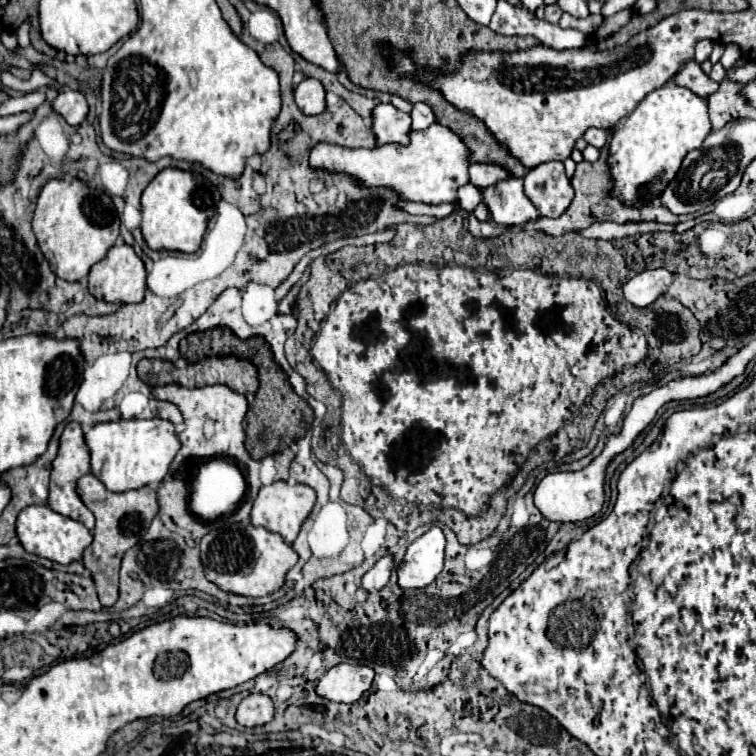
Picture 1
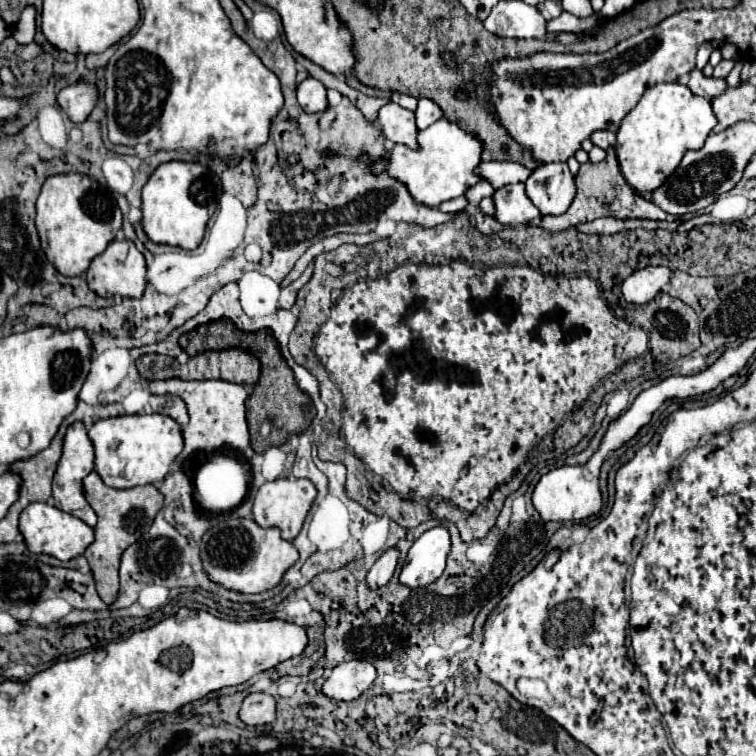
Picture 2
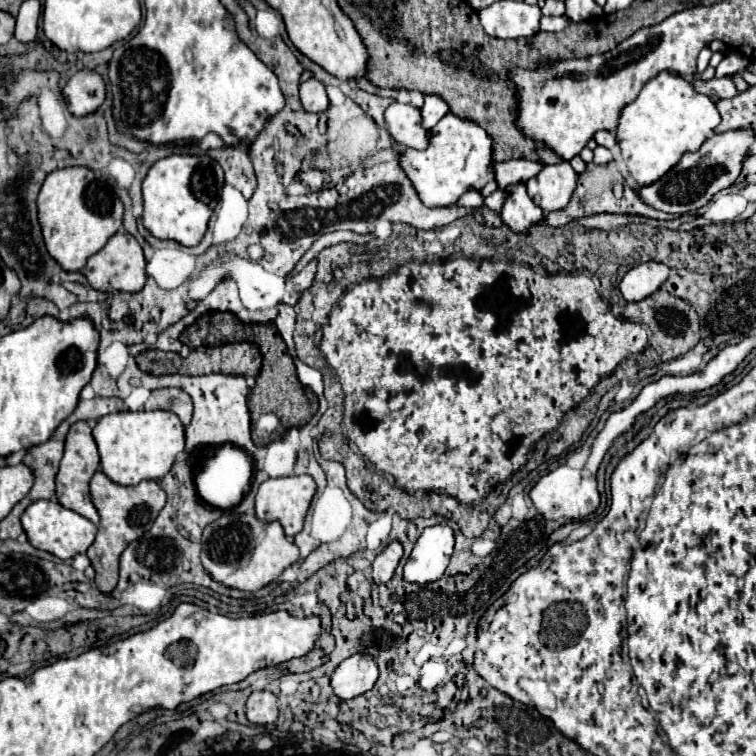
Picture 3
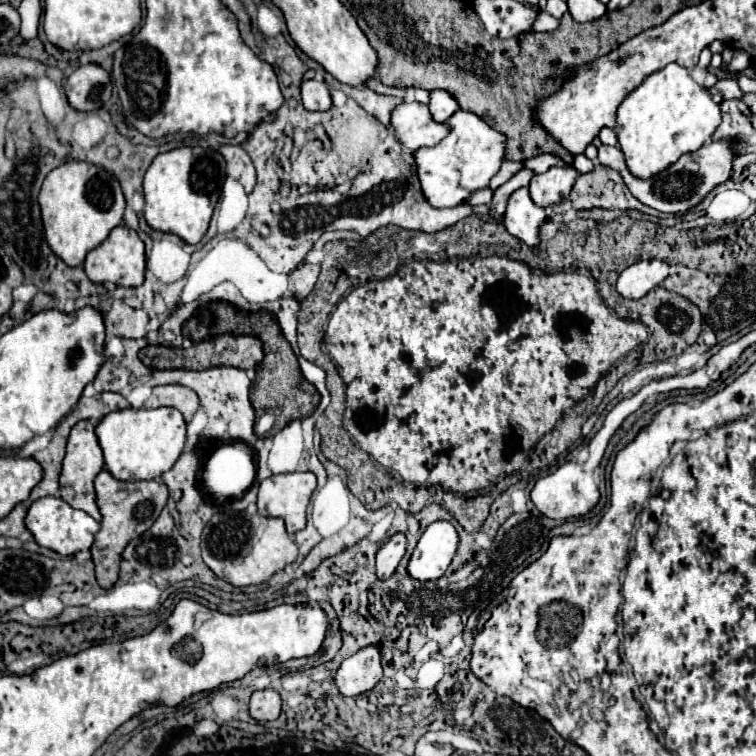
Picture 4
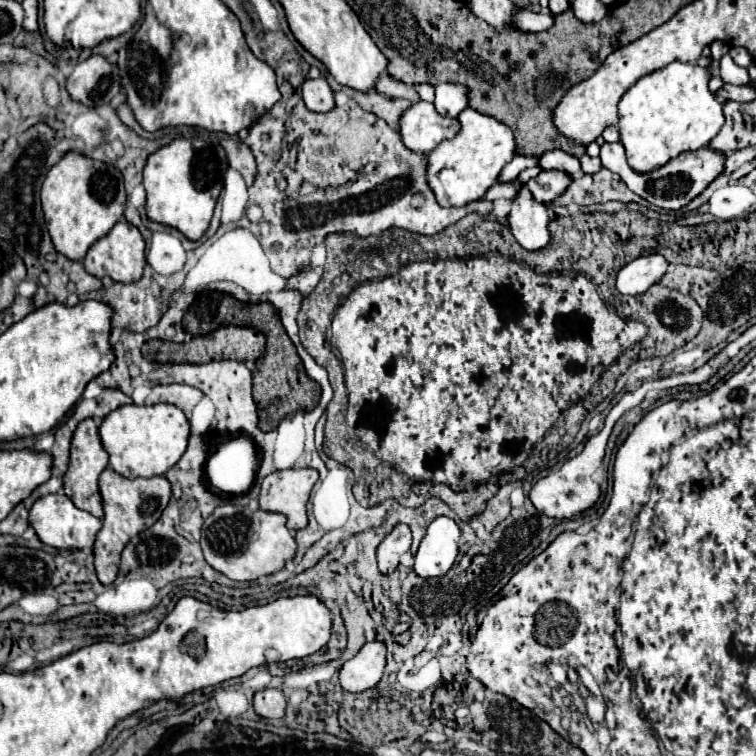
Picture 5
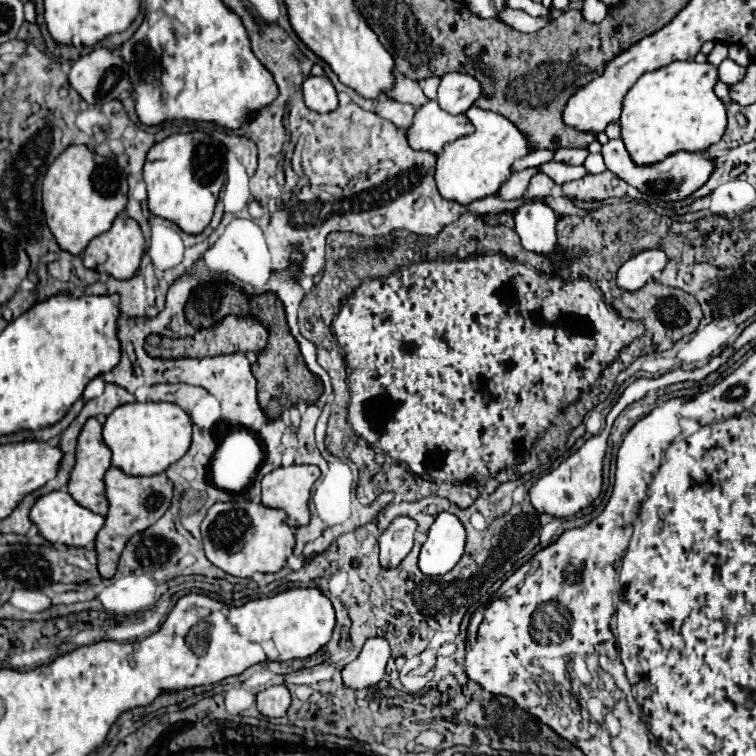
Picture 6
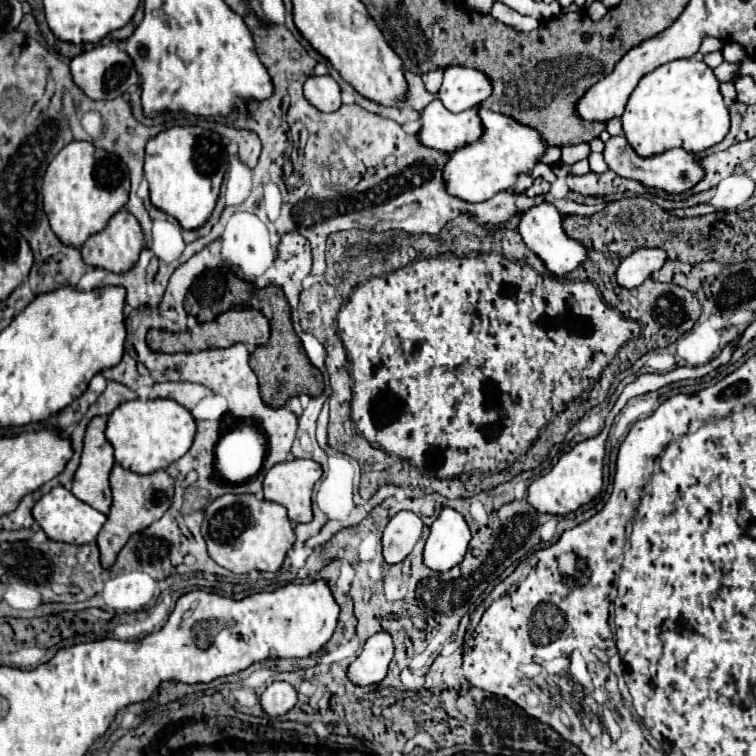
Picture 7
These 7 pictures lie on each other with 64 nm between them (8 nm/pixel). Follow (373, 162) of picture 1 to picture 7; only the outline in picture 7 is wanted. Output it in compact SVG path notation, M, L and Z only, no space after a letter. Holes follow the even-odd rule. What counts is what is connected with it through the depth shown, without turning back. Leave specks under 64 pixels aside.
M478 110L480 122L484 122L484 138L480 142L470 142L468 146L460 146L448 156L444 164L444 186L448 194L464 200L464 202L484 202L502 190L510 190L520 172L530 172L546 144L534 128L518 124L514 118L492 110Z

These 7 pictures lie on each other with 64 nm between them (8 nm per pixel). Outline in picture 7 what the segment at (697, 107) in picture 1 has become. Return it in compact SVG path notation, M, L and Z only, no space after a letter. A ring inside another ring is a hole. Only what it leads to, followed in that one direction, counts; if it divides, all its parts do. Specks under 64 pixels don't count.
M696 58L674 60L674 62L668 62L652 72L648 72L646 76L642 76L638 86L630 94L626 110L620 118L624 136L626 136L628 144L632 146L632 150L636 150L636 154L642 158L662 154L670 148L684 148L692 154L698 154L698 152L704 152L706 148L722 142L730 130L730 114L728 114L728 108L722 100L718 86L720 86L720 82L714 76L714 70L708 68L704 62L698 62Z

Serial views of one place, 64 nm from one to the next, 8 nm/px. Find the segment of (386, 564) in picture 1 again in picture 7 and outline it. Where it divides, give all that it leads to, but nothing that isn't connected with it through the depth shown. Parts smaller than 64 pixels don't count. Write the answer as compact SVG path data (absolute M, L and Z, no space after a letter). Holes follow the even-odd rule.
M398 512L382 534L382 554L388 564L402 562L418 542L422 520L414 512Z

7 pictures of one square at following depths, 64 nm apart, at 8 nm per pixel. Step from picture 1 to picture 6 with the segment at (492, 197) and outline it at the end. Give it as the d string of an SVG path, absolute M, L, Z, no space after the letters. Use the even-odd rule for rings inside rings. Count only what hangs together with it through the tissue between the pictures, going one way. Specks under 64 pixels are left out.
M542 200L526 202L514 210L514 230L522 246L530 252L552 256L558 266L568 266L564 256L556 252L556 222L558 216Z

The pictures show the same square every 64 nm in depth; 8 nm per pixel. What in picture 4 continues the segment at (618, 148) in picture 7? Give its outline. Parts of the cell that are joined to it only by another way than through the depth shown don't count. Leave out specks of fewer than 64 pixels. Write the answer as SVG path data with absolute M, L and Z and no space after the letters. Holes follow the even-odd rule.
M722 138L722 140L710 140L706 142L700 150L696 150L694 154L684 154L680 156L680 160L676 164L672 164L668 170L660 172L658 176L650 178L650 180L638 180L634 178L624 164L624 156L622 150L612 148L612 146L600 146L598 148L598 162L620 170L626 186L630 188L630 192L646 206L658 210L658 212L666 212L666 214L678 214L678 212L686 212L694 206L698 206L718 184L724 184L726 180L730 180L732 176L732 162L736 158L736 150L734 150L736 138Z

